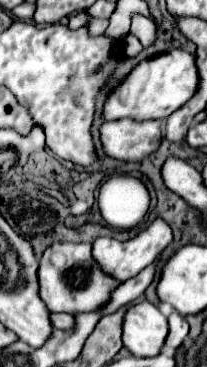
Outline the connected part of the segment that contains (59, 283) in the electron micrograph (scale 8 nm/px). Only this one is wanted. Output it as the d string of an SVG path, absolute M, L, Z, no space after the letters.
M52 244L44 250L38 264L38 280L40 280L40 298L44 300L50 312L90 312L104 306L110 300L112 290L120 284L118 280L106 276L102 268L90 254L90 244Z

